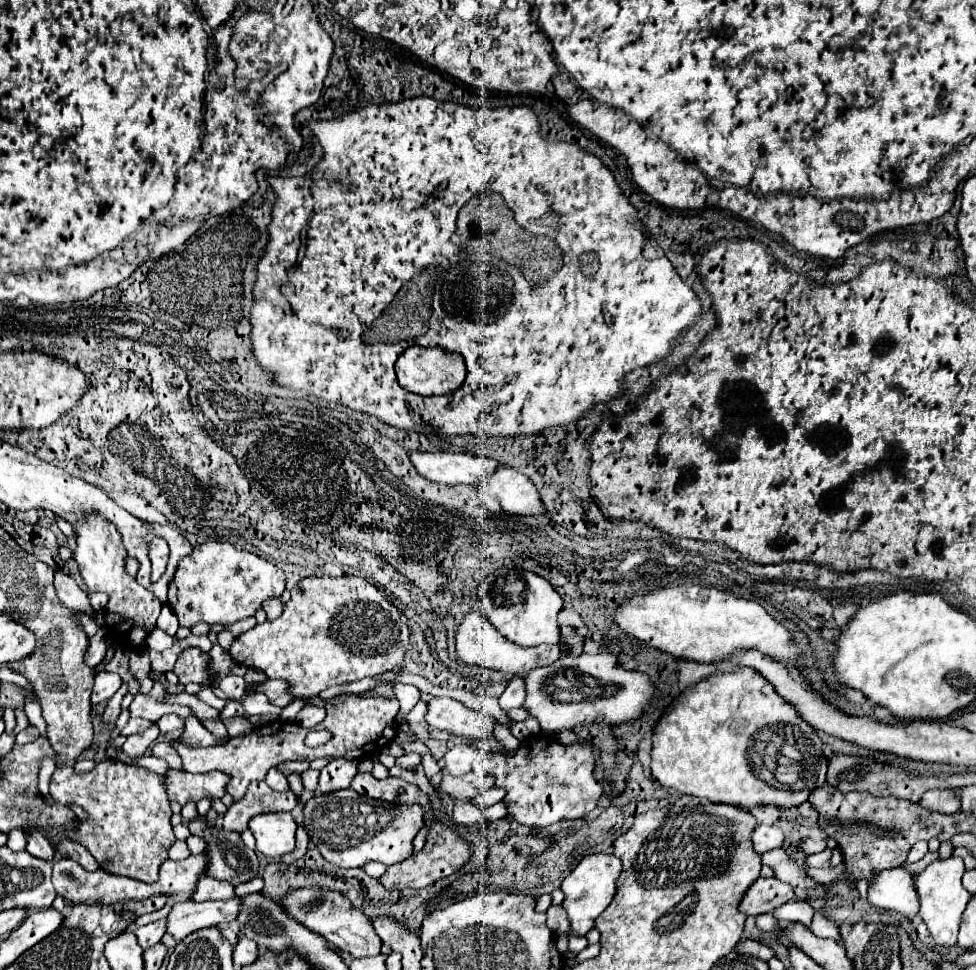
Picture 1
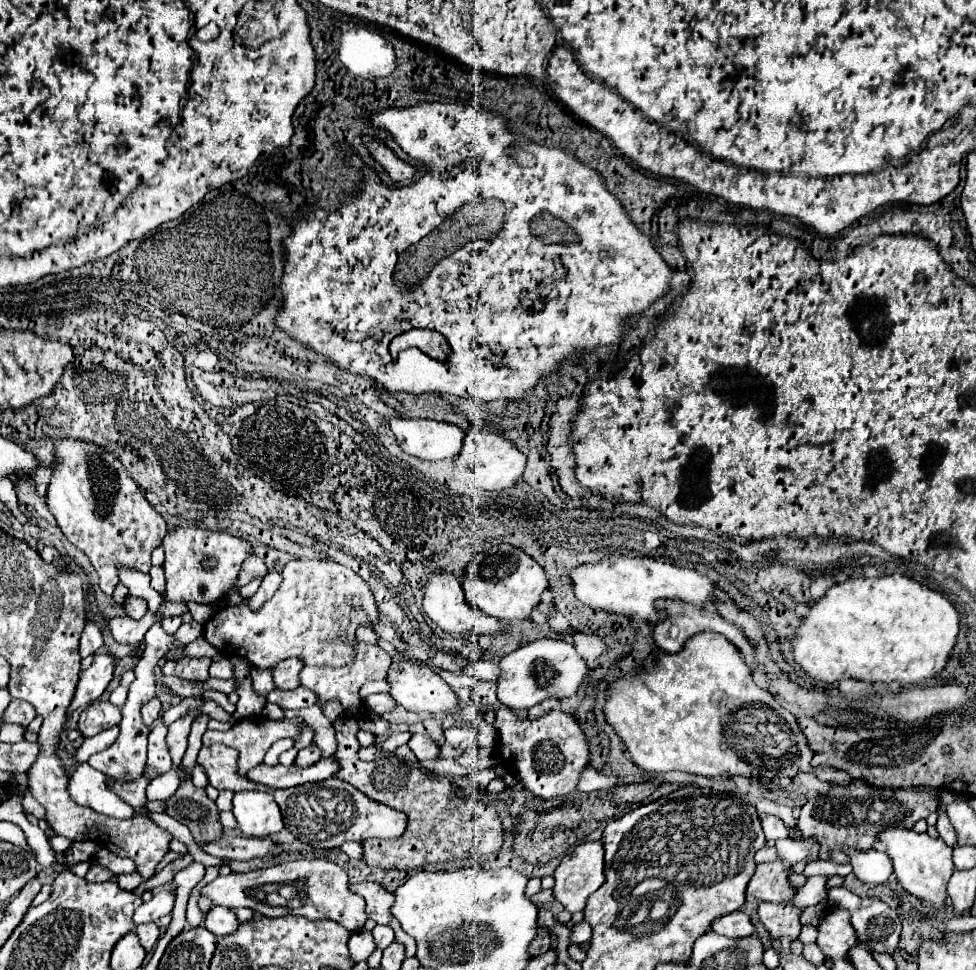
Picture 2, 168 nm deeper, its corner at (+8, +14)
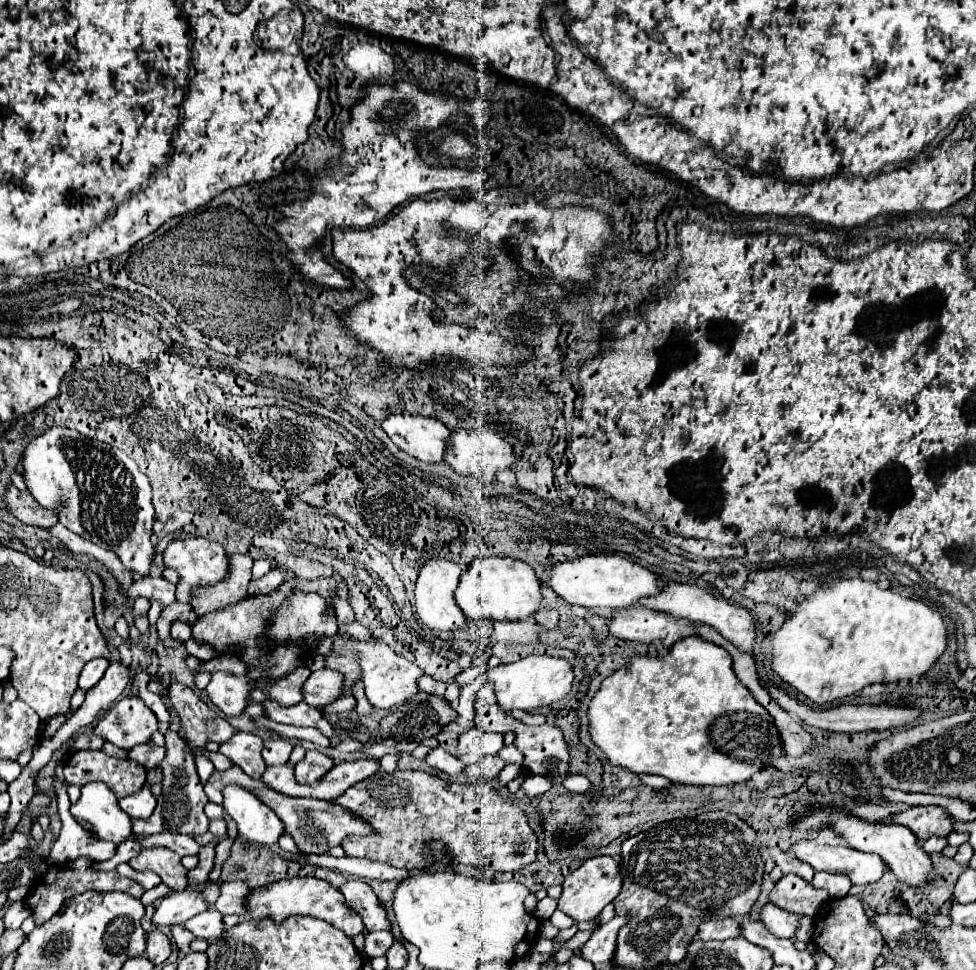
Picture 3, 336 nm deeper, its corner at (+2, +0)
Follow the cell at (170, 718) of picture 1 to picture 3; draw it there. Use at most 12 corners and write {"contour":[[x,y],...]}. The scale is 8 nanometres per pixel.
{"contour":[[139,696],[119,700],[95,734],[123,750],[149,742],[157,716]]}

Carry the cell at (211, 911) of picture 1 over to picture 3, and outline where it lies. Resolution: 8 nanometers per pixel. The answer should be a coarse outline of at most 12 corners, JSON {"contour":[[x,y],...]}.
{"contour":[[291,878],[253,888],[247,918],[313,916],[363,934],[361,916],[331,882]]}

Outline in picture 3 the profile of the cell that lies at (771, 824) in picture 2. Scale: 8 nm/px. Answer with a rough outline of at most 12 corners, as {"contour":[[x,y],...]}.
{"contour":[[799,840],[789,854],[815,870],[873,884],[885,874],[875,854]]}

